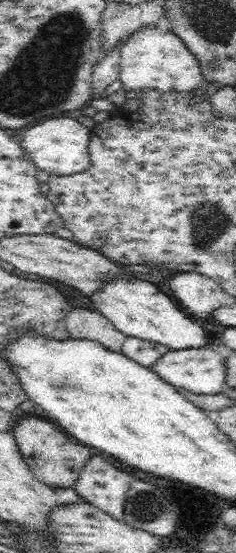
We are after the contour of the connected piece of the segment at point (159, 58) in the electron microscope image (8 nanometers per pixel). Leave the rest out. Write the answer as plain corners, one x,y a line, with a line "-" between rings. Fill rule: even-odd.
145,26
120,46
120,80
130,95
140,91
157,90
161,93
193,93
204,79
197,57
175,33

